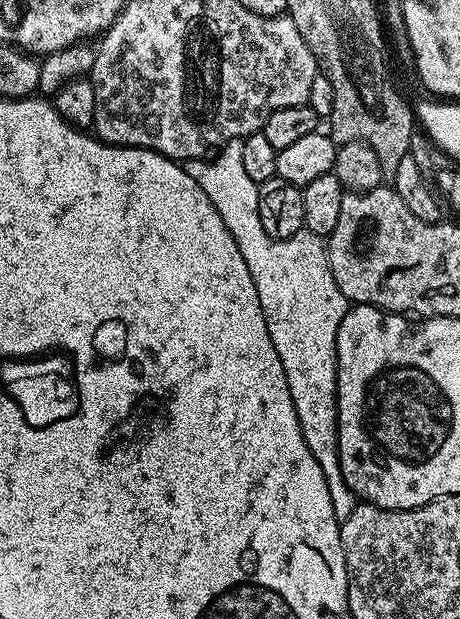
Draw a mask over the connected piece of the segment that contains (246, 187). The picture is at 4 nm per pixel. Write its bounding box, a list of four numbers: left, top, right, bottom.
[185,138,357,520]

